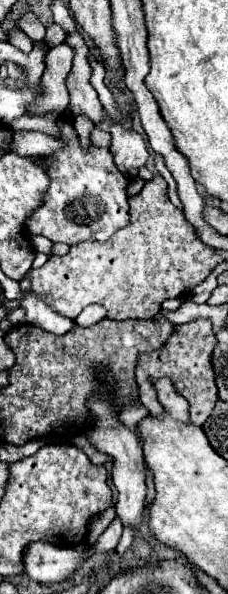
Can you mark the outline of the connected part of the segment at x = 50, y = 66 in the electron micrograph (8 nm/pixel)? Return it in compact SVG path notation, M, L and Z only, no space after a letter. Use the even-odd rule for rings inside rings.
M58 44L46 54L46 70L40 80L40 94L27 105L32 116L48 112L64 112L70 104L70 94L66 88L66 76L72 68L74 50L68 44Z

